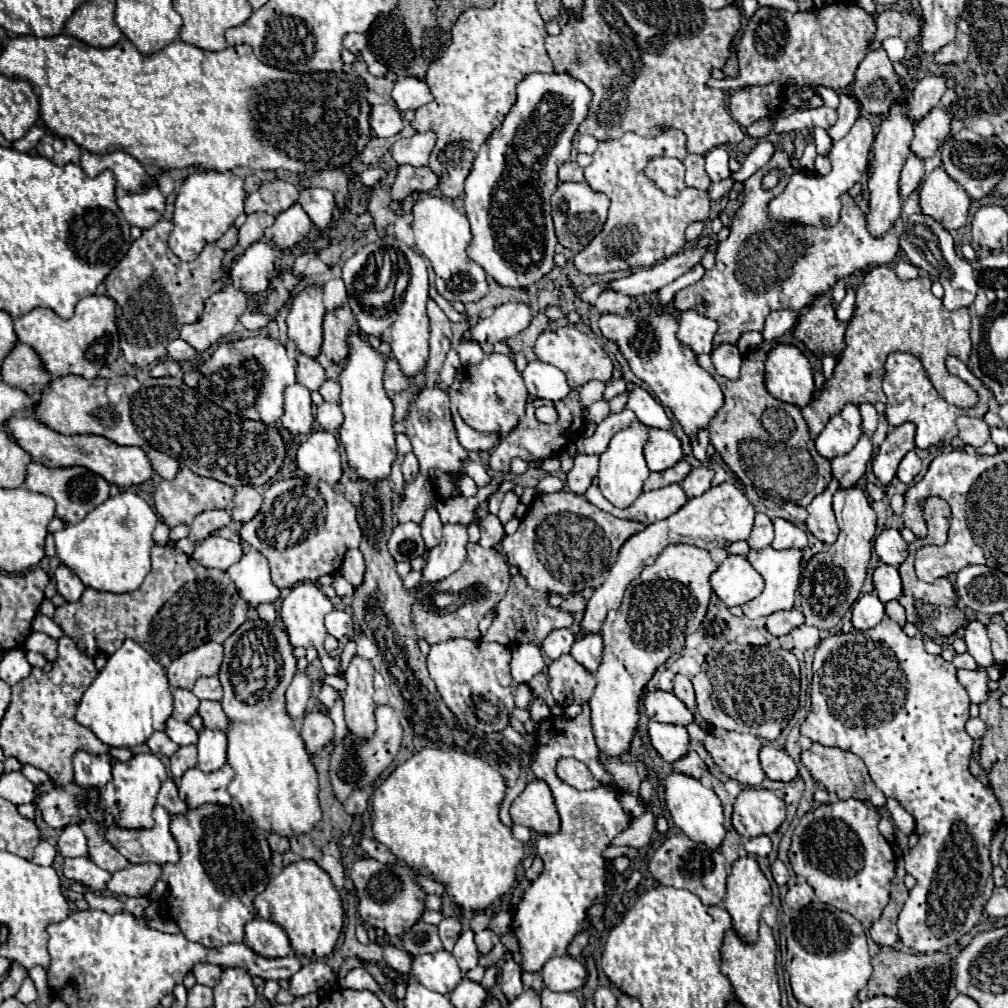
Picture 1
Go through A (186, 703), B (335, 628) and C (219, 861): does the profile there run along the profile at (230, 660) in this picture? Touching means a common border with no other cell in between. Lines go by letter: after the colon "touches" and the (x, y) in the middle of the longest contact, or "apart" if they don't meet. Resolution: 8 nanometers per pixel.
A: apart
B: apart
C: touches (249, 817)

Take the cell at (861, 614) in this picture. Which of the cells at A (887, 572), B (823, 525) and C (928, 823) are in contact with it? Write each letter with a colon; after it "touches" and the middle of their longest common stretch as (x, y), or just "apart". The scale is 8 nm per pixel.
A: touches (879, 598)
B: apart
C: touches (871, 628)

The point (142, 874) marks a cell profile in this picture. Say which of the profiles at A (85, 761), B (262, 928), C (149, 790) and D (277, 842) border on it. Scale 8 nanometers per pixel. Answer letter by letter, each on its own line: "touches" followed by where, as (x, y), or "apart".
A: apart
B: apart
C: apart
D: apart

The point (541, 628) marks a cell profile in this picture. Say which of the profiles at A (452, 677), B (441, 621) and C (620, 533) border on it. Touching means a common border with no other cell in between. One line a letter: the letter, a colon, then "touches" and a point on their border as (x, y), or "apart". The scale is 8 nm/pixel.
A: touches (496, 642)
B: touches (505, 594)
C: touches (531, 586)

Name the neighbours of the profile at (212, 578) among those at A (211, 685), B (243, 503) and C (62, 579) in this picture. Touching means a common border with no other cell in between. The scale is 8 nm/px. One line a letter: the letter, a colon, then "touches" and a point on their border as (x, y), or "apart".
A: apart
B: apart
C: touches (79, 598)

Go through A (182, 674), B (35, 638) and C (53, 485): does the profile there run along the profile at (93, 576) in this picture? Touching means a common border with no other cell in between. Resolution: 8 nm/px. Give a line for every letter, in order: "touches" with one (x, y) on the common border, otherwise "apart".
A: apart
B: apart
C: touches (88, 511)

